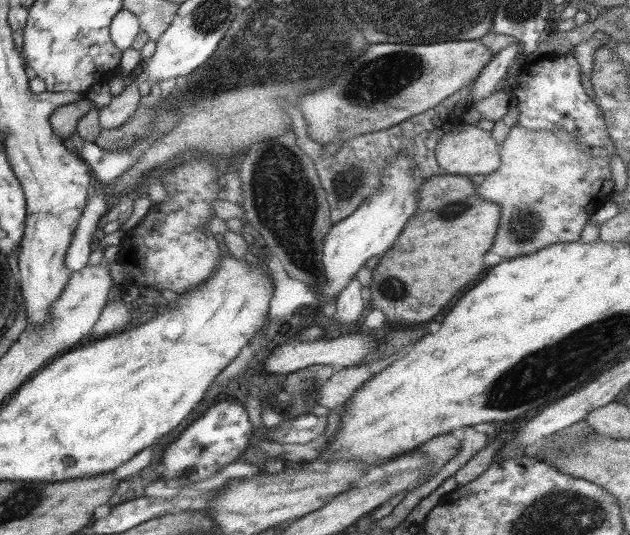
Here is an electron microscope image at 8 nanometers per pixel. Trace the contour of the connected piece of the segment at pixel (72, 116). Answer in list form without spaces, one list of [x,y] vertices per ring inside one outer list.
[[[87,98],[63,104],[55,108],[48,118],[51,131],[63,141],[75,131],[76,124],[91,108],[91,102]]]

